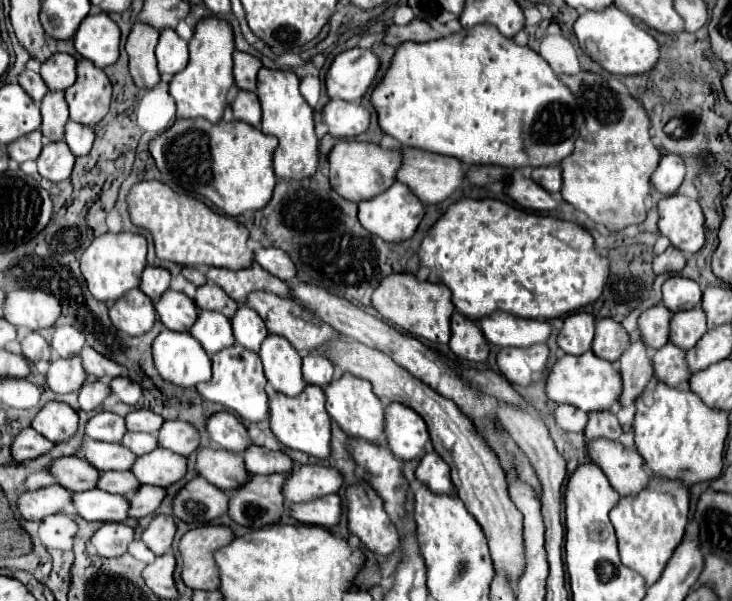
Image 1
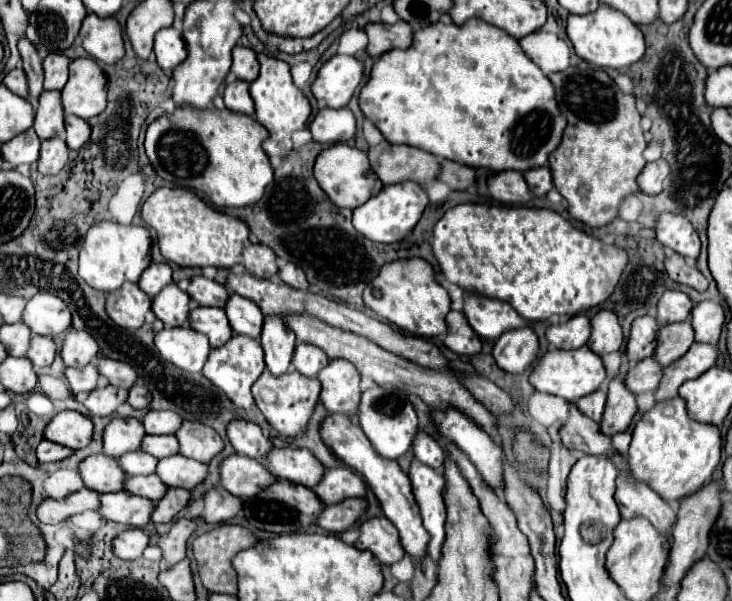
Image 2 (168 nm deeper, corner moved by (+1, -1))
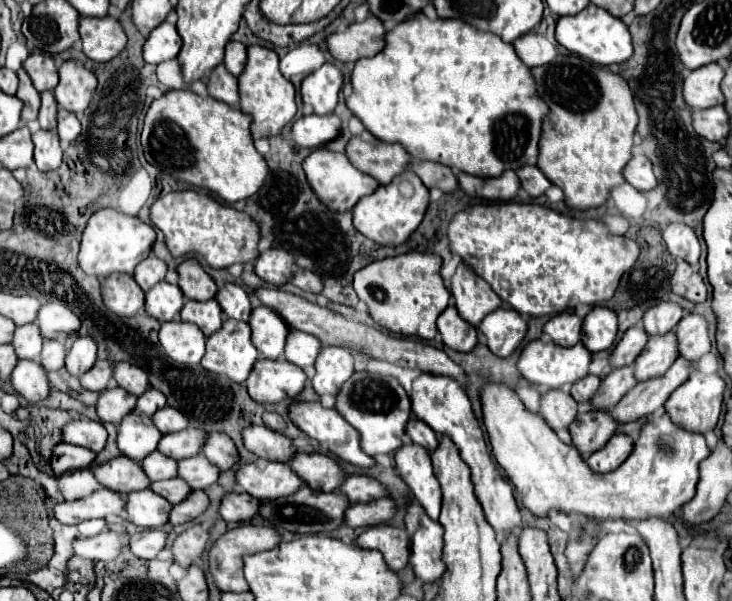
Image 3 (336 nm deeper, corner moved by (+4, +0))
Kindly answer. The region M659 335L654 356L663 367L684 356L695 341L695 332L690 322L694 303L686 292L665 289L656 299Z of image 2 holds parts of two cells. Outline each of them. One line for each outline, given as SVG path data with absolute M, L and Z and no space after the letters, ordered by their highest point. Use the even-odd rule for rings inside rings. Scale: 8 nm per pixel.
M672 288L665 289L656 299L657 312L654 311L659 327L691 318L694 303L686 292Z
M690 319L660 327L654 356L663 367L684 356L695 341L695 332Z

